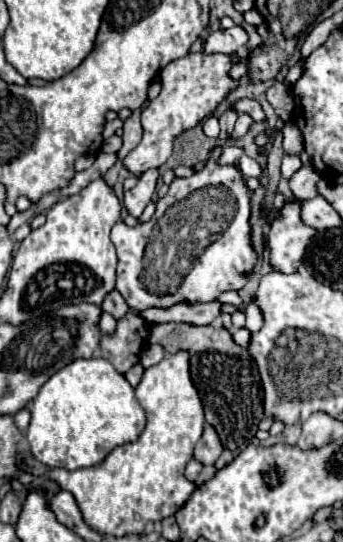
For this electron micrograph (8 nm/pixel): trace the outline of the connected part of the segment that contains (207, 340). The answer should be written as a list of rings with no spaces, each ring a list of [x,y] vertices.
[[[188,323],[152,325],[150,343],[162,345],[166,353],[174,353],[174,349],[188,351],[190,377],[194,381],[194,387],[198,389],[198,395],[202,395],[206,421],[218,431],[226,449],[234,453],[240,451],[256,435],[258,423],[264,417],[264,389],[258,367],[248,349],[236,345],[232,335],[224,327],[196,327]]]

